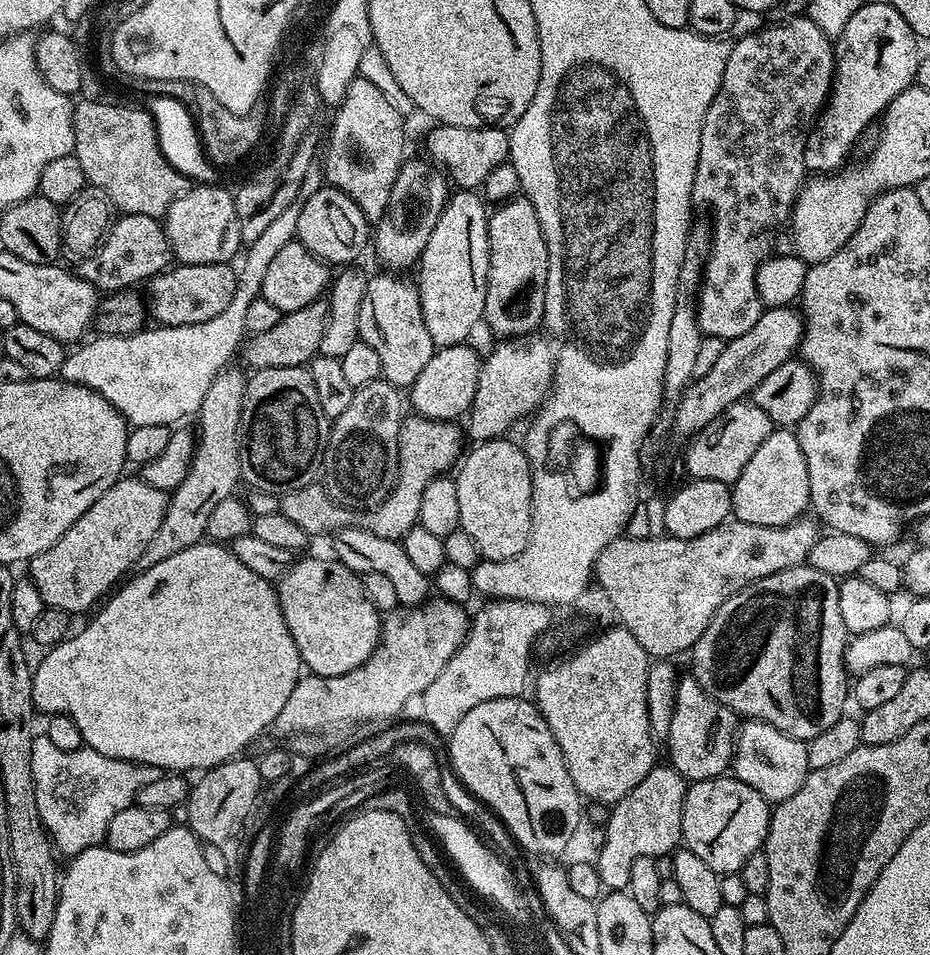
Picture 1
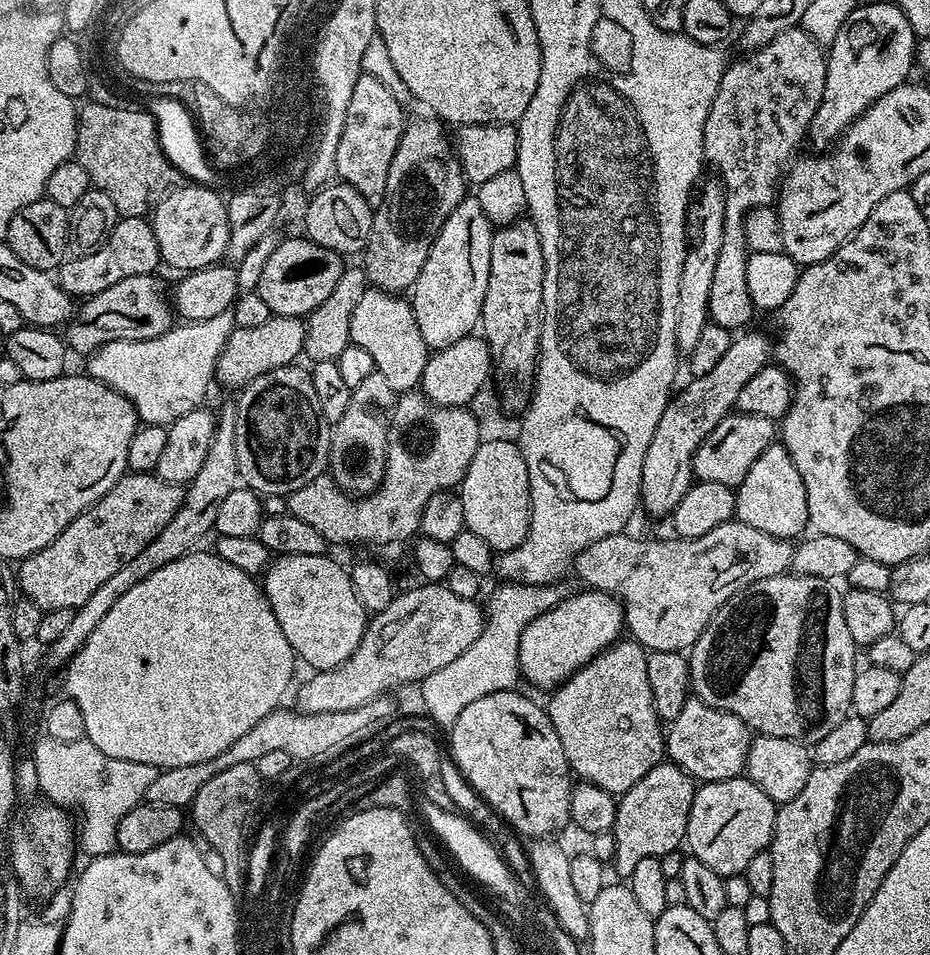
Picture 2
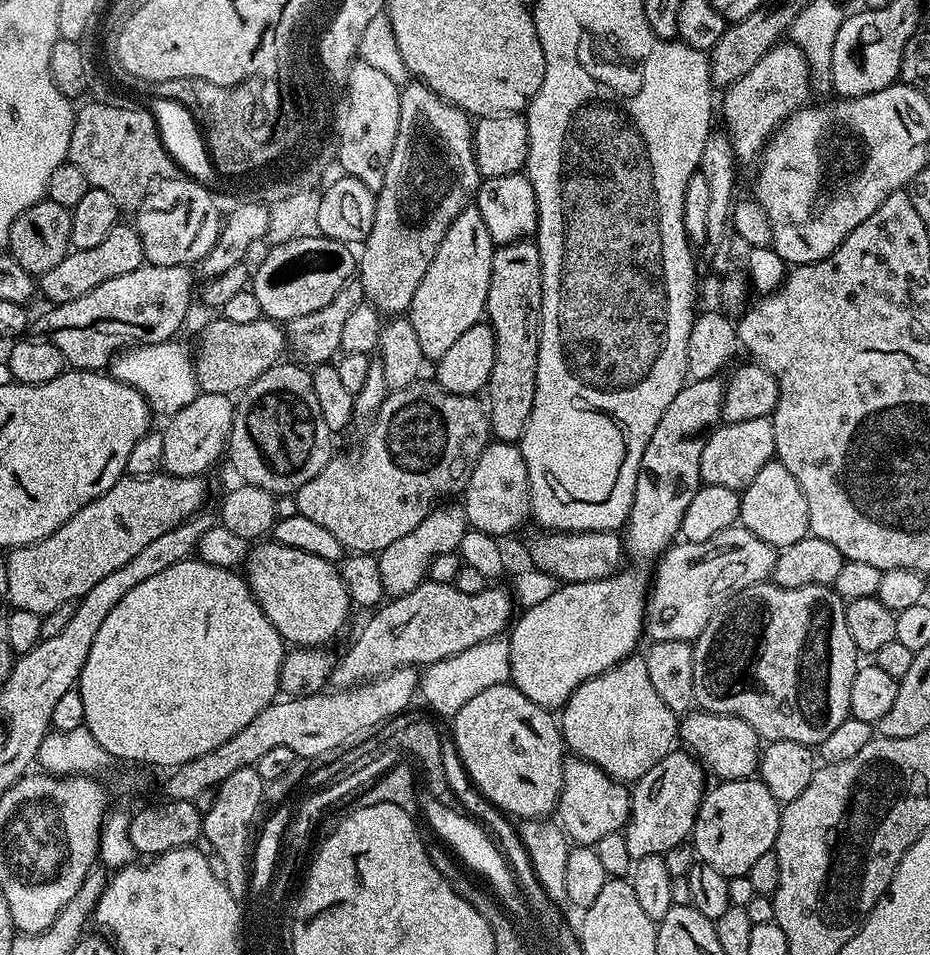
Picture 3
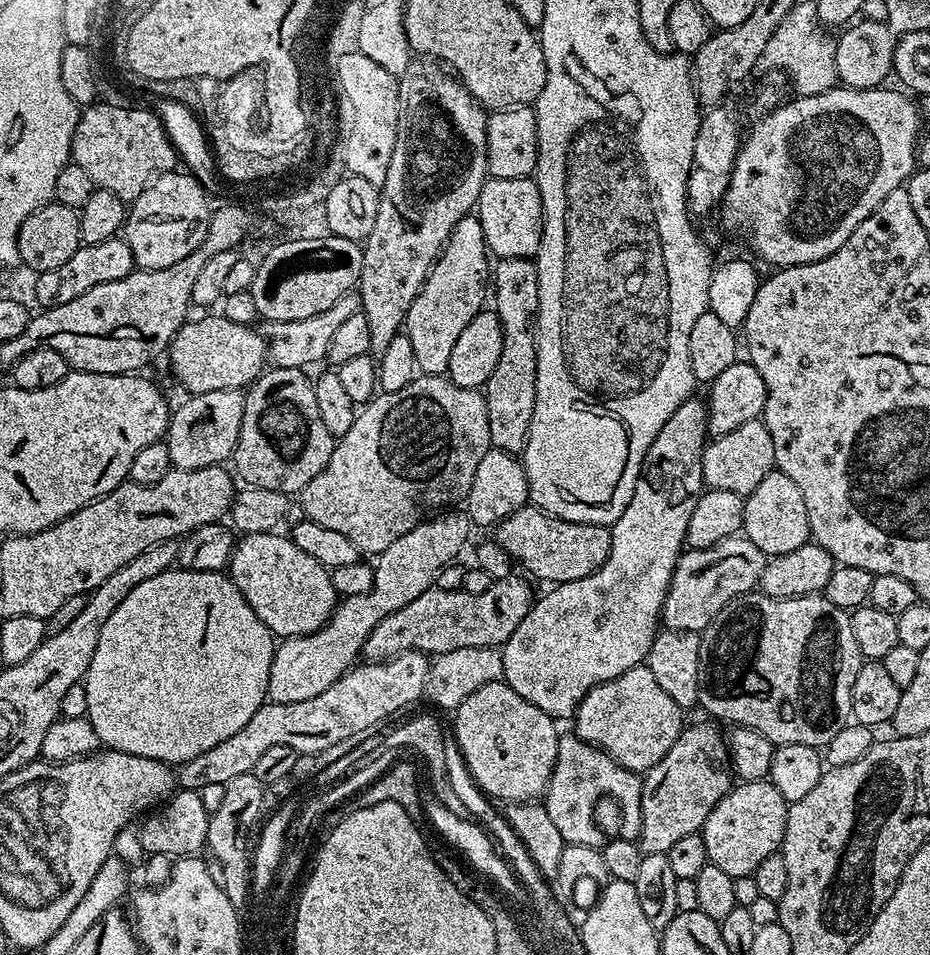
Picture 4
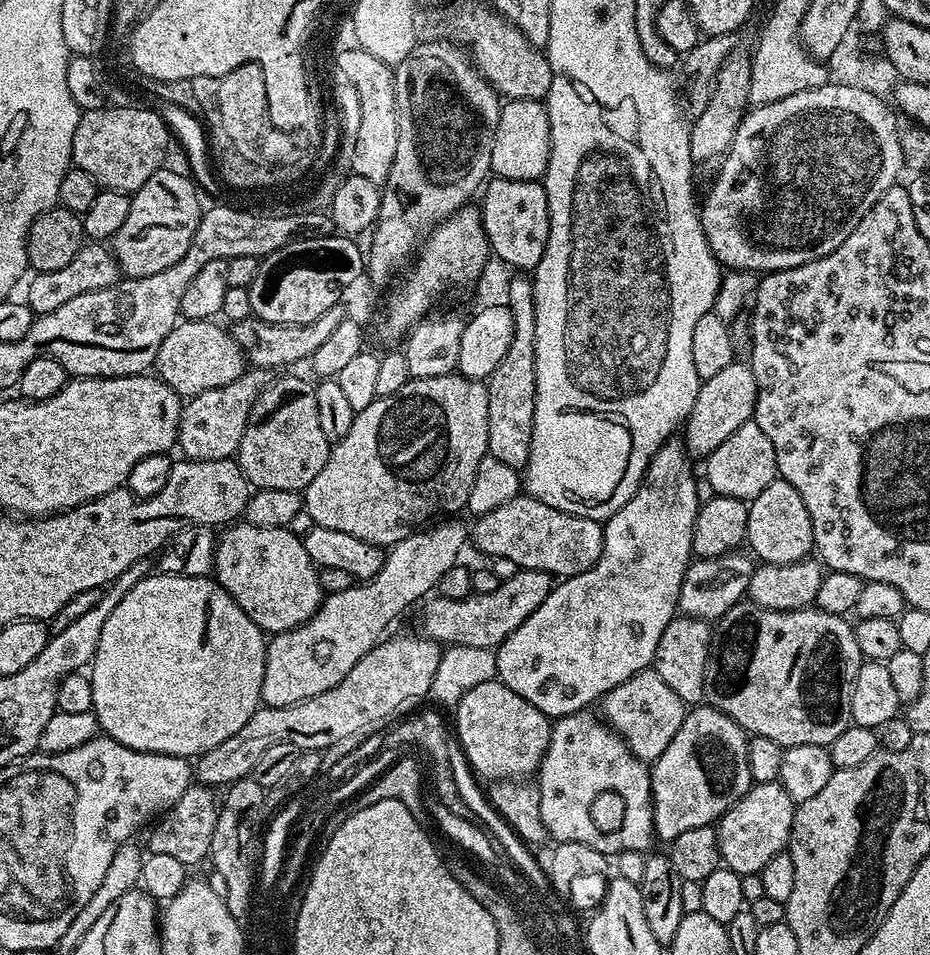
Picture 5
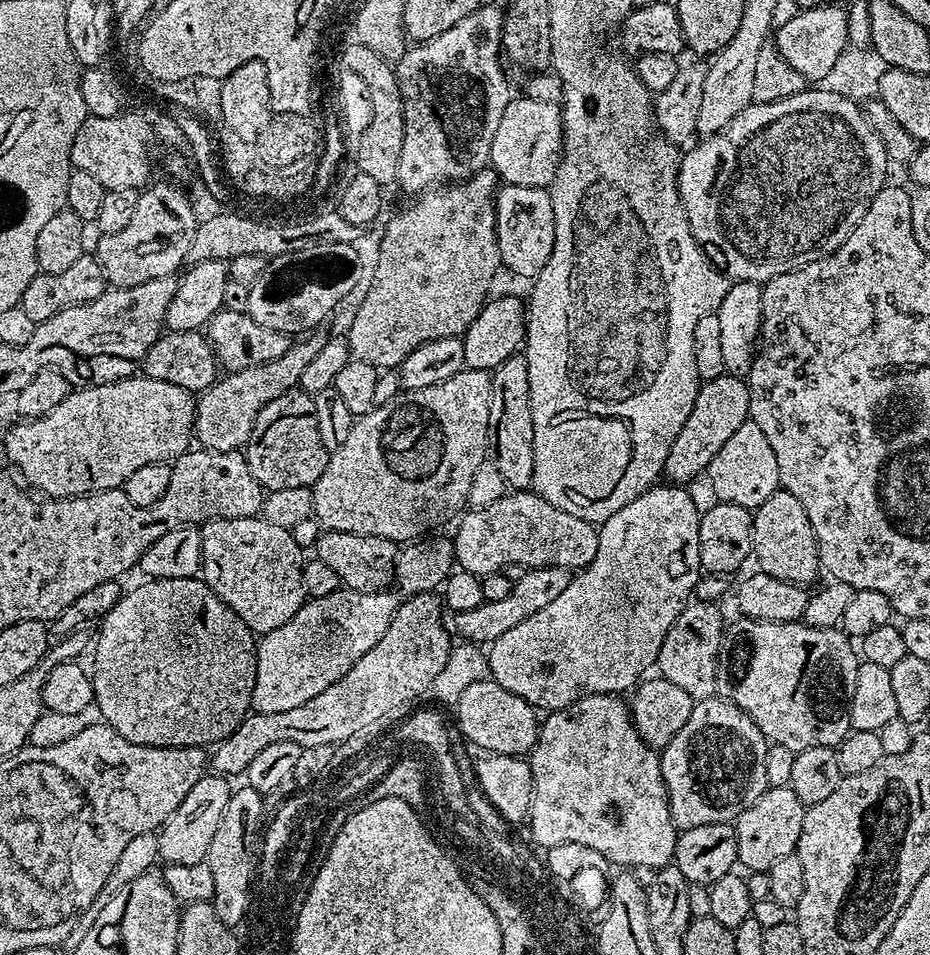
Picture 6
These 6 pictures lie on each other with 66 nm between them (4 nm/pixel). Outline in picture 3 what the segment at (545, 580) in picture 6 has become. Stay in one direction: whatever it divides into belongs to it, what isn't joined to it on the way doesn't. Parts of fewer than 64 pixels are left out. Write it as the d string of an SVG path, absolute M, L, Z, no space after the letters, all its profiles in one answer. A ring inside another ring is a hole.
M433 580L419 584L410 594L397 596L381 603L371 613L372 616L364 624L364 629L356 636L356 641L344 652L344 657L339 657L338 663L332 669L330 681L333 689L351 688L358 684L366 684L369 680L376 680L388 672L399 668L413 666L427 666L450 658L454 654L462 654L462 650L470 650L470 646L478 646L478 642L497 639L500 632L509 627L514 620L514 596L507 587L489 586L483 588L478 594L462 594L455 583L439 584Z

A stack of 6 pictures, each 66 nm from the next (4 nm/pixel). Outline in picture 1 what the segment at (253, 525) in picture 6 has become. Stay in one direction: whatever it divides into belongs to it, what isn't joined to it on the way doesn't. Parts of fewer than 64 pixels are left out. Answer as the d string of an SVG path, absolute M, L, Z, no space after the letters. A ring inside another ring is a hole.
M308 556L297 559L288 572L278 582L280 605L286 618L286 626L298 646L300 663L314 676L341 676L358 666L362 666L372 656L372 651L380 642L382 614L366 598L364 581L341 560L324 556Z

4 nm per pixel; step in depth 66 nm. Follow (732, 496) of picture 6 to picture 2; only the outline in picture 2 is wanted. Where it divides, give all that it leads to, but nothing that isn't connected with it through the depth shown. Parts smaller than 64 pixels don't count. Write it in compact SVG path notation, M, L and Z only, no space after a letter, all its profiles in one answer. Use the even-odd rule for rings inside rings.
M739 410L733 411L698 446L692 463L692 474L696 480L706 482L722 482L722 486L733 490L740 487L742 478L750 474L750 466L758 462L762 450L766 450L778 436L777 421L762 418L758 414L746 414Z

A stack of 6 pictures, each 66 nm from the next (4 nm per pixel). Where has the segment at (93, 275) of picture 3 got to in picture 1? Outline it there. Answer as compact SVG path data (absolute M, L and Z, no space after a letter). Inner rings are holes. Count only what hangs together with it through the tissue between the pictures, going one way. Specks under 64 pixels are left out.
M124 214L113 223L112 229L108 231L108 236L98 251L93 256L88 256L85 260L79 261L78 274L86 282L93 284L97 292L115 294L135 289L137 287L135 284L141 283L140 285L143 285L152 277L165 271L173 263L173 260L172 247L168 241L168 236L164 233L164 225L157 217L146 214Z

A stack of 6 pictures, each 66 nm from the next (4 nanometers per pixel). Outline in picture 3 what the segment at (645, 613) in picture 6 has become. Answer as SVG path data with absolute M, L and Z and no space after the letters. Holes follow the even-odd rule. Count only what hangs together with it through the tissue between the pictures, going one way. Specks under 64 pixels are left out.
M719 375L685 383L684 388L678 390L678 394L674 394L674 402L666 406L666 414L662 414L658 426L654 426L654 434L650 434L650 442L646 442L646 450L642 454L642 462L634 486L634 502L629 507L626 531L622 536L622 543L629 557L633 556L636 560L655 561L670 547L674 537L679 533L682 514L686 514L686 506L690 506L694 494L702 486L700 463L704 449L704 435L713 426L721 423L720 411L724 385L725 381ZM626 568L601 580L577 584L561 583L556 592L550 594L550 598L519 613L518 619L510 628L512 636L507 637L510 646L511 683L522 690L522 694L526 694L530 702L549 710L559 710L571 698L574 690L582 686L582 682L602 674L637 651L636 643L640 636L642 640L645 635L644 614L650 591L650 576L640 568Z

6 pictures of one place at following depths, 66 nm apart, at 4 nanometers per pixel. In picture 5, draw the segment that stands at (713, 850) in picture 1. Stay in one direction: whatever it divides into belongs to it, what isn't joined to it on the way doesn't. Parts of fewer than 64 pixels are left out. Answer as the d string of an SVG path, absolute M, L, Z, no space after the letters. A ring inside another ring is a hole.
M779 782L753 783L749 792L734 807L726 810L726 814L718 821L723 867L734 870L741 877L763 873L763 868L779 852L781 855L787 849L795 813L796 804Z

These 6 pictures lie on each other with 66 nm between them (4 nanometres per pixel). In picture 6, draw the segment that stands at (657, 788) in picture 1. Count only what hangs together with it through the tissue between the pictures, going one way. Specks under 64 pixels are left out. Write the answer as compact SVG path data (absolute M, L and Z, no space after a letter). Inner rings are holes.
M719 695L693 703L686 726L660 752L668 809L677 829L735 821L768 791L766 754L770 741L742 709Z

